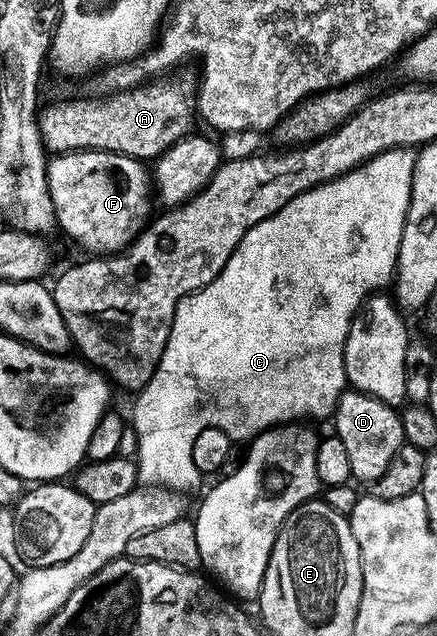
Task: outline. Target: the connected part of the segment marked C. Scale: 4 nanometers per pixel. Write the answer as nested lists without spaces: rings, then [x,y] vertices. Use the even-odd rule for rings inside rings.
[[[413,148],[409,149],[390,149],[387,153],[376,155],[370,161],[365,161],[363,165],[358,166],[351,173],[346,173],[342,177],[338,177],[334,181],[329,181],[323,185],[317,185],[315,189],[304,191],[300,195],[296,195],[296,199],[292,199],[284,207],[280,207],[280,211],[276,211],[276,215],[272,215],[268,219],[264,219],[260,223],[256,223],[256,227],[252,227],[245,235],[244,239],[240,239],[240,243],[236,247],[236,251],[232,251],[232,255],[228,259],[228,263],[224,263],[224,267],[220,271],[220,275],[216,279],[212,279],[212,283],[203,285],[201,289],[197,289],[194,293],[190,293],[183,301],[179,301],[176,307],[176,315],[172,319],[172,331],[168,335],[168,343],[164,347],[164,355],[160,355],[160,363],[156,367],[156,371],[152,375],[152,379],[148,379],[148,383],[137,394],[138,397],[134,401],[134,425],[132,421],[132,437],[138,440],[138,453],[136,452],[136,460],[138,462],[138,480],[143,486],[153,487],[155,489],[172,489],[175,492],[186,493],[190,485],[194,485],[200,480],[200,474],[196,463],[192,463],[192,443],[196,443],[196,435],[200,435],[200,431],[204,431],[208,427],[216,427],[220,431],[224,431],[235,442],[249,442],[258,436],[259,433],[265,433],[268,429],[273,429],[275,425],[283,423],[294,423],[299,419],[310,419],[306,417],[326,417],[333,418],[334,411],[338,407],[338,401],[342,398],[344,390],[347,388],[346,372],[344,371],[344,343],[348,339],[348,331],[350,324],[359,309],[366,302],[367,297],[371,296],[375,291],[382,291],[393,282],[394,271],[398,267],[398,252],[400,251],[400,239],[402,232],[406,226],[406,216],[408,215],[408,207],[410,206],[410,192],[412,191],[412,175],[414,174],[414,158],[416,156]]]

